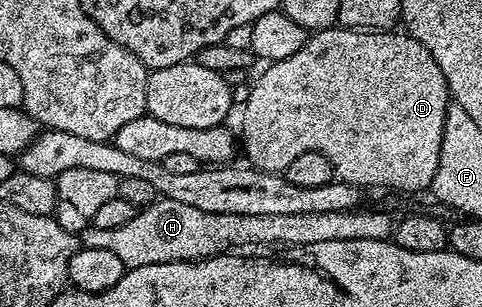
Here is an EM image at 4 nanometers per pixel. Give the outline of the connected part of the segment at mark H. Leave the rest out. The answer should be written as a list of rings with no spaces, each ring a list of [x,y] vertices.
[[[157,197],[149,206],[137,209],[134,220],[119,228],[98,228],[89,225],[80,231],[78,238],[86,248],[106,248],[122,260],[125,268],[142,268],[146,264],[167,262],[199,262],[201,258],[215,258],[218,254],[235,251],[236,246],[296,246],[306,248],[322,240],[388,240],[394,234],[394,218],[380,210],[357,208],[346,212],[310,212],[302,216],[238,216],[215,214],[190,208],[190,204],[178,204],[178,200]]]

